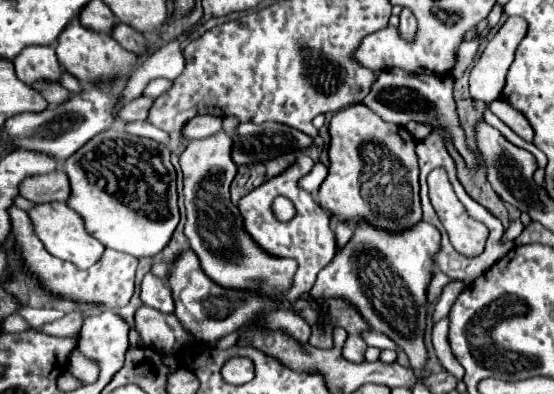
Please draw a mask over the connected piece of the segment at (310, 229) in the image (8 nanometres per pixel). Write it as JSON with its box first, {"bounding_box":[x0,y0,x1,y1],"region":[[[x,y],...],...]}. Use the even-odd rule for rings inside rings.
{"bounding_box":[239,154,337,300],"region":[[[299,154],[299,158],[287,170],[283,170],[281,174],[277,174],[275,178],[271,178],[267,182],[263,182],[261,186],[257,186],[253,192],[249,192],[247,196],[243,196],[239,200],[243,228],[255,240],[255,244],[259,244],[259,248],[263,248],[263,252],[267,252],[271,256],[297,260],[297,272],[293,276],[293,284],[289,290],[281,292],[281,296],[285,296],[285,300],[297,300],[303,294],[309,294],[317,272],[325,264],[329,264],[337,252],[337,240],[335,240],[335,232],[331,230],[331,224],[329,224],[329,214],[313,200],[313,196],[309,192],[299,190],[299,186],[297,186],[297,180],[301,176],[305,176],[311,168],[313,168],[313,160],[305,154]],[[277,196],[287,196],[297,208],[297,216],[287,224],[277,222],[277,218],[271,212],[271,202]]]}

